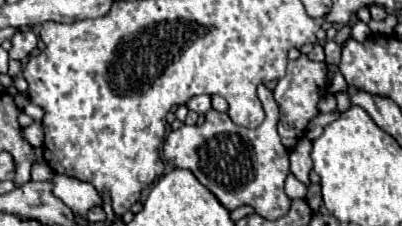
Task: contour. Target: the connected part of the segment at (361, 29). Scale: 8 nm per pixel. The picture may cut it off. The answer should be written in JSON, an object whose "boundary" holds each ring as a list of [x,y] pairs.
{"boundary":[[[358,21],[351,28],[350,36],[359,42],[365,42],[371,36],[371,31],[366,23]]]}

